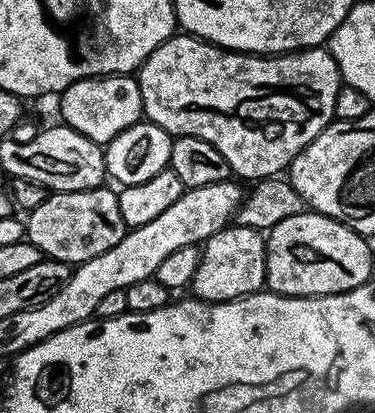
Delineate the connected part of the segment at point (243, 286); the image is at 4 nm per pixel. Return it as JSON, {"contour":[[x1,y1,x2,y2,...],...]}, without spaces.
{"contour":[[226,226,200,245,199,266,193,275,191,292,196,299,218,304,224,300,240,300,266,287,265,236,256,228]]}

